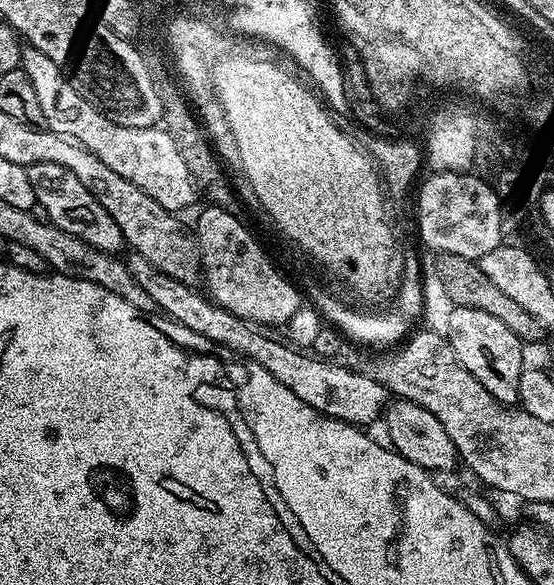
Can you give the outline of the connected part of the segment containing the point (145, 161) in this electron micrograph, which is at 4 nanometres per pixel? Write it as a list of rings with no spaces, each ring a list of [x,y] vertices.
[[[23,47],[20,67],[32,81],[36,98],[40,98],[40,108],[46,118],[45,127],[59,132],[61,136],[71,136],[92,150],[106,166],[116,170],[120,178],[128,178],[128,182],[140,186],[140,190],[144,190],[148,198],[160,202],[164,210],[182,214],[185,208],[193,206],[194,199],[200,196],[200,189],[178,143],[165,127],[133,128],[112,122],[112,118],[108,118],[89,96],[80,91],[64,69],[40,50]]]

